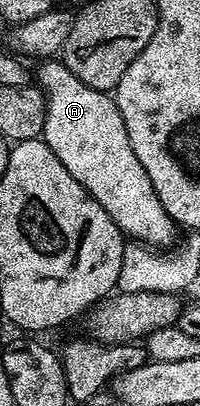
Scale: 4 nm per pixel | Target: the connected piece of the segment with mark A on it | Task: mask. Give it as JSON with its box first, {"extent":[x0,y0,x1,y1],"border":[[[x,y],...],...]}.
{"extent":[36,59,176,247],"border":[[[46,59],[39,65],[42,66],[38,73],[36,69],[36,81],[46,95],[42,137],[56,159],[60,159],[72,179],[108,211],[112,223],[116,223],[127,238],[151,247],[173,246],[176,226],[168,211],[164,211],[164,203],[160,203],[156,195],[148,171],[144,171],[140,159],[136,159],[132,143],[128,143],[128,131],[113,96],[80,83],[61,60]]]}

